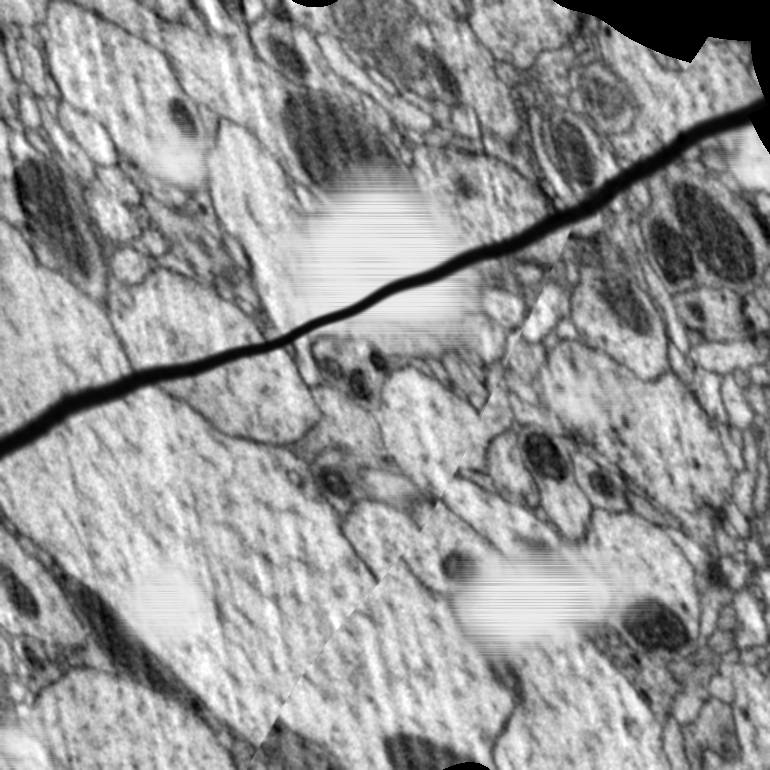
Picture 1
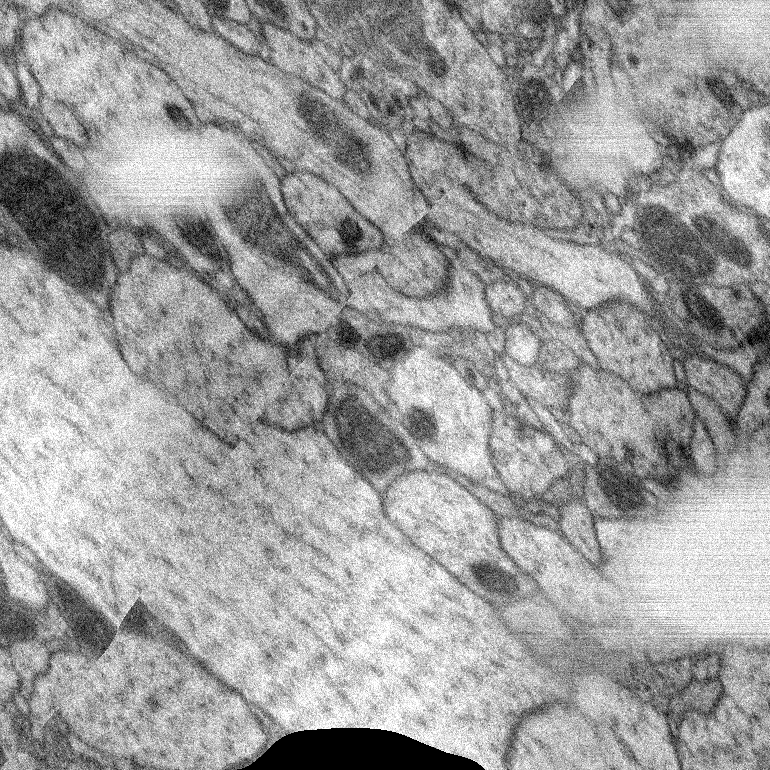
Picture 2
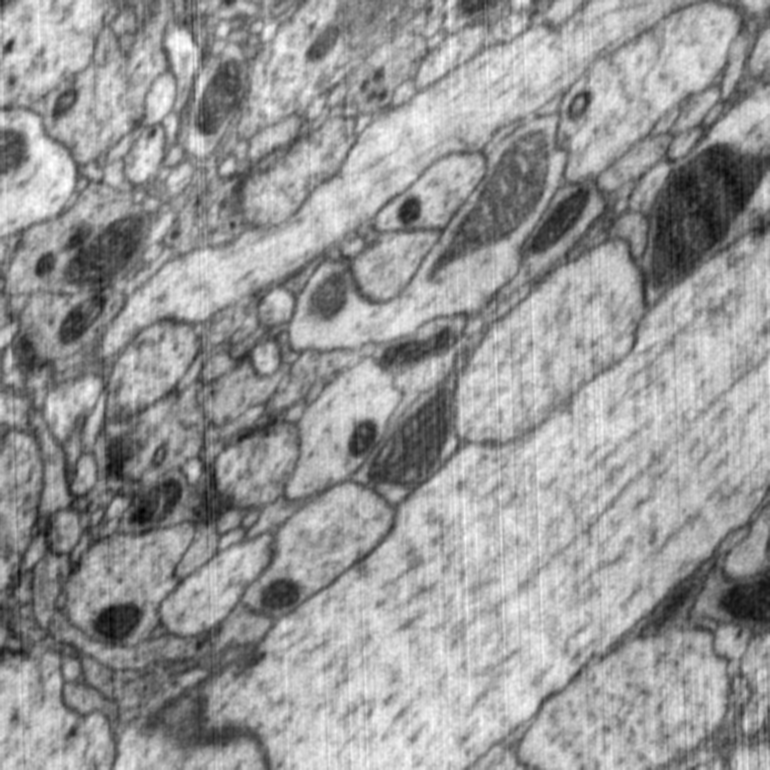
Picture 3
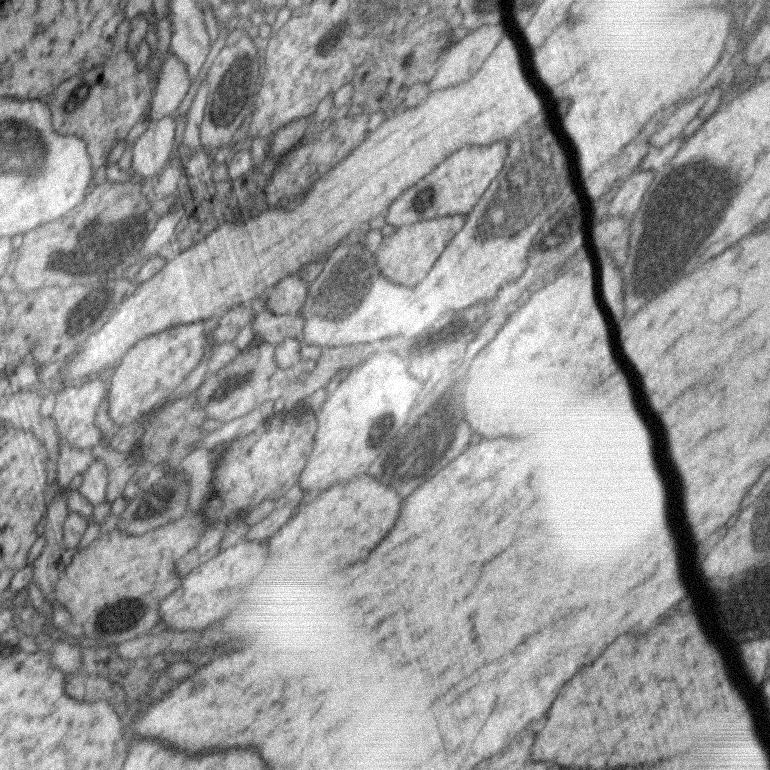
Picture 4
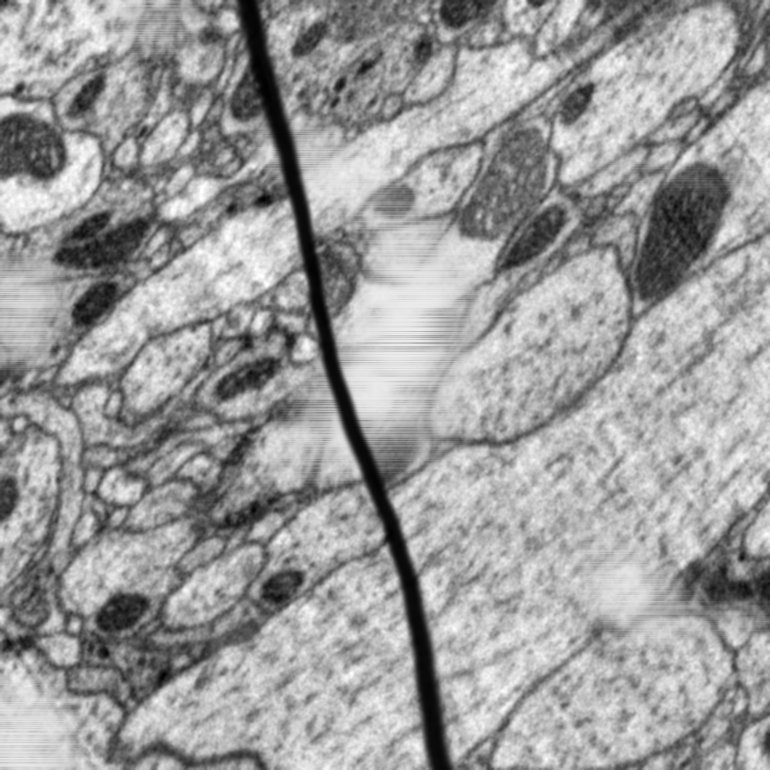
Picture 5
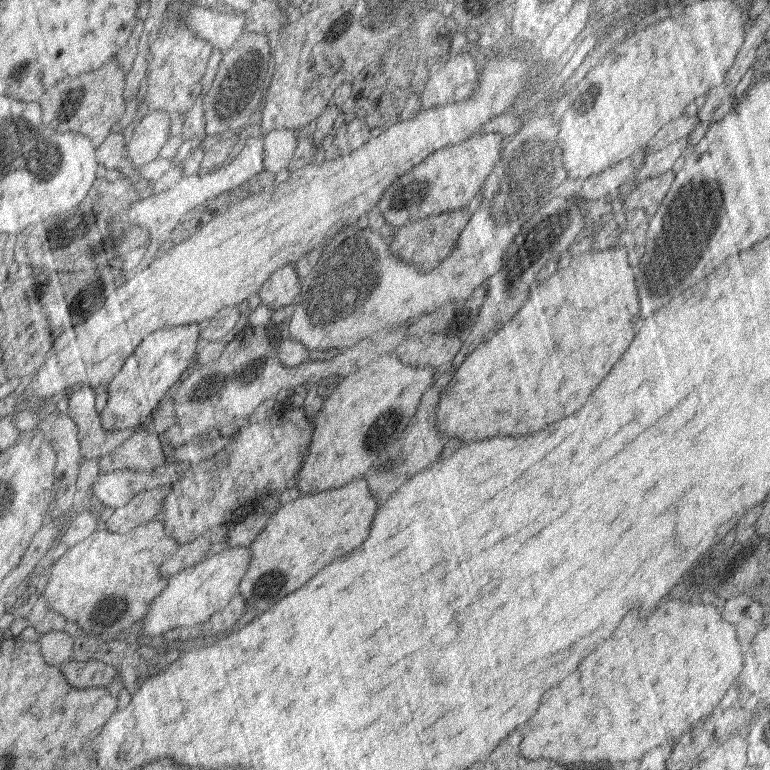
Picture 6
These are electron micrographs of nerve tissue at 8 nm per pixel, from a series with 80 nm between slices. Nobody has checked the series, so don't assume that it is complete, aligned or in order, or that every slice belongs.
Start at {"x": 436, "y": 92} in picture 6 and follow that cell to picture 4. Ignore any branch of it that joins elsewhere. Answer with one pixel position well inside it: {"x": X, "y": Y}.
{"x": 457, "y": 62}

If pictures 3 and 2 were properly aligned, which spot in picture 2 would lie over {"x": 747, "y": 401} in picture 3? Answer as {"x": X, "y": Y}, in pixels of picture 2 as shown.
{"x": 10, "y": 415}

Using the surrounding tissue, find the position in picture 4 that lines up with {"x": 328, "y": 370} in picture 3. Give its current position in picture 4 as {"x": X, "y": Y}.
{"x": 341, "y": 365}

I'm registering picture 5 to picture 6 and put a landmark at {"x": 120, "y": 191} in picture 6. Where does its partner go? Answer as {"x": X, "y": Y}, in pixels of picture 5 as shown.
{"x": 133, "y": 188}

